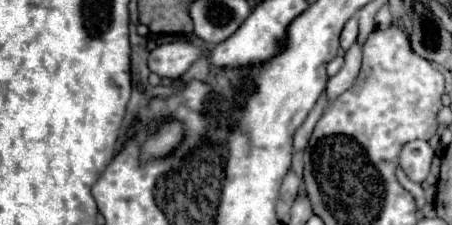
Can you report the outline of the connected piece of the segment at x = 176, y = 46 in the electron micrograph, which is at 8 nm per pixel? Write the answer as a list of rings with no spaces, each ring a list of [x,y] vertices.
[[[169,42],[149,54],[149,70],[161,78],[177,80],[201,56],[201,48],[191,42]]]

